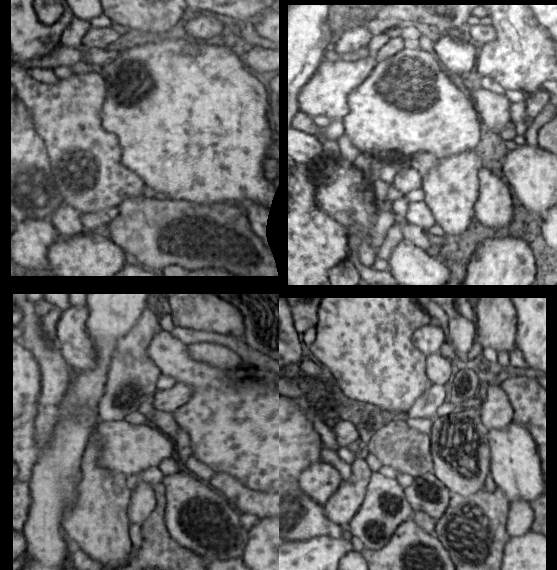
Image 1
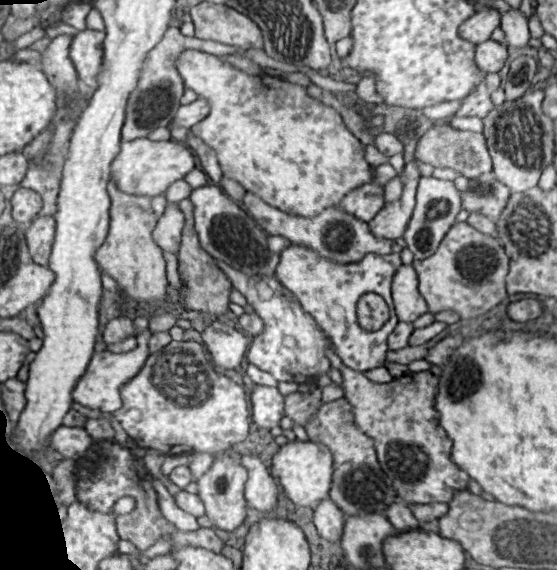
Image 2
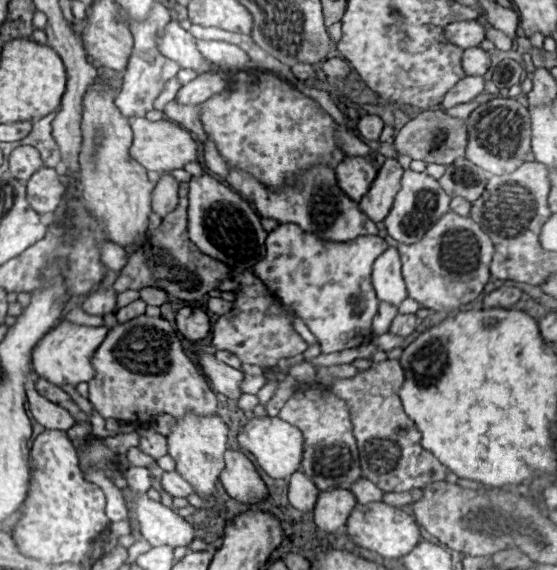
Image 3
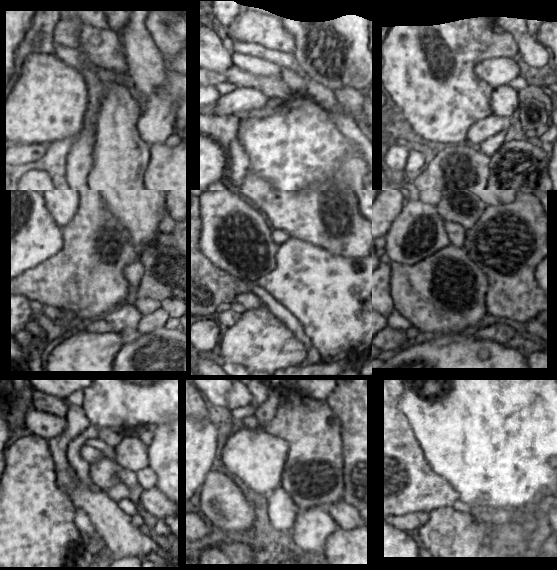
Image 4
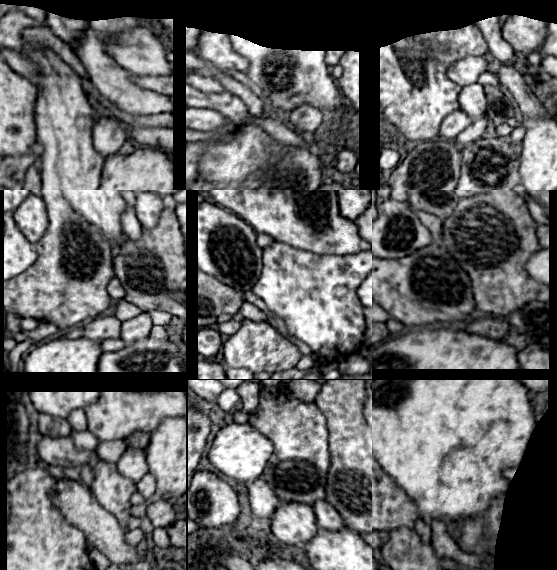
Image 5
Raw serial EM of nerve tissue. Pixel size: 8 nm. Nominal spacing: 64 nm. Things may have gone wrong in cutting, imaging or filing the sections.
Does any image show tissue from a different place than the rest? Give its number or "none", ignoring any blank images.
none

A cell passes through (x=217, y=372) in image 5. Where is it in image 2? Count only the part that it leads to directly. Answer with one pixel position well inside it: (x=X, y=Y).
(x=268, y=404)

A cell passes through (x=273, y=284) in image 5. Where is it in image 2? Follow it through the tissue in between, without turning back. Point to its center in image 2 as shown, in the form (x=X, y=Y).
(x=329, y=292)

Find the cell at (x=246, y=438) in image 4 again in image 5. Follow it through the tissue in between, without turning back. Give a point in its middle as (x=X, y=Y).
(x=239, y=451)

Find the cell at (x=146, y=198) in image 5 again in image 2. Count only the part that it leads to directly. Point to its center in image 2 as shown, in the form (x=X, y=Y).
(x=168, y=234)

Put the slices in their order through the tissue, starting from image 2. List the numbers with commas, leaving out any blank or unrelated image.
2, 1, 3, 4, 5

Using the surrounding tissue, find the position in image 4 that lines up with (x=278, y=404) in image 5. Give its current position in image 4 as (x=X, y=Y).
(x=285, y=400)

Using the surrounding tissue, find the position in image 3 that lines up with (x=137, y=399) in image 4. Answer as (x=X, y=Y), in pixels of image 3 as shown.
(x=142, y=386)

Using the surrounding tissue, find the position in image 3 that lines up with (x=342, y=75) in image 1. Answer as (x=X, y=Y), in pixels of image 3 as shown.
(x=83, y=337)

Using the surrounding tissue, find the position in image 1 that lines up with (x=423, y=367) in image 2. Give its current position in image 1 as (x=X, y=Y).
(x=98, y=73)

